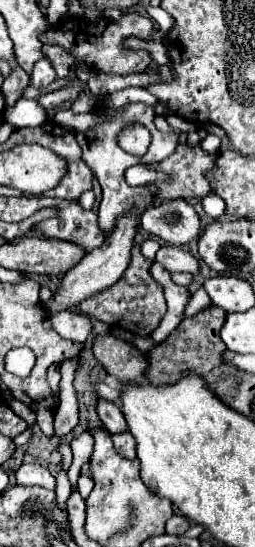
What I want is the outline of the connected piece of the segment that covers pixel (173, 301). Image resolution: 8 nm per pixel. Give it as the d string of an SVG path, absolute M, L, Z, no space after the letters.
M156 261L152 263L150 273L164 288L164 296L167 303L167 311L164 319L160 321L160 325L150 335L154 339L154 343L162 343L182 323L184 309L186 309L186 303L190 299L190 293L187 287L176 285L172 281L170 273L164 267L158 267Z

